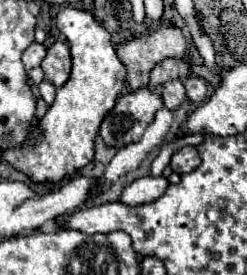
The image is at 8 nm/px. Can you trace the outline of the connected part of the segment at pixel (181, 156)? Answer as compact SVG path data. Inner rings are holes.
M187 145L187 147L183 147L183 149L173 153L171 167L173 167L175 173L183 175L183 173L191 173L193 169L197 169L199 161L201 161L201 157L199 157L197 149L193 145Z

